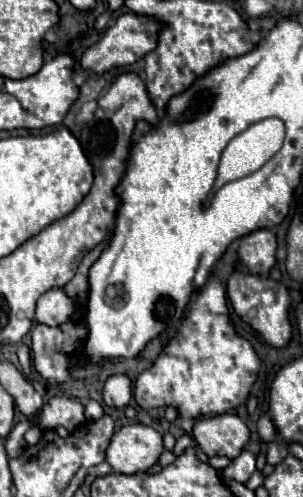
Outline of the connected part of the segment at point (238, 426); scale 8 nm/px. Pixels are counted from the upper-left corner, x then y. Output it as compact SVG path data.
M218 415L200 419L194 425L194 439L198 447L208 455L224 455L234 459L250 439L248 425L236 415Z

